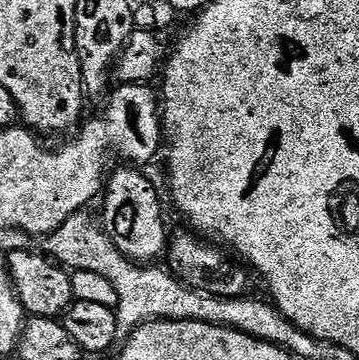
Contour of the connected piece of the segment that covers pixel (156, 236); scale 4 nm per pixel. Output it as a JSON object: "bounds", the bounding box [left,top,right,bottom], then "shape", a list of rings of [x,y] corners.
{"bounds":[100,167,168,263],"shape":[[[120,167],[108,181],[100,199],[102,201],[103,231],[114,242],[115,247],[136,263],[155,262],[166,249],[168,239],[162,225],[162,213],[155,187],[151,181],[132,167]]]}

